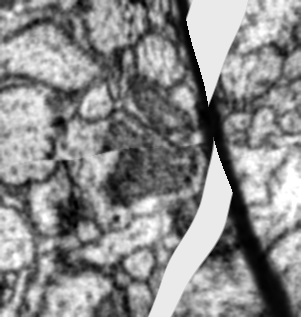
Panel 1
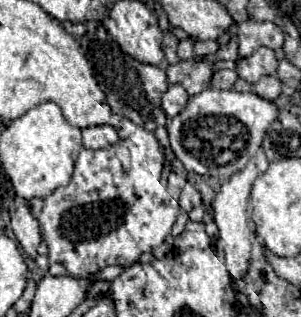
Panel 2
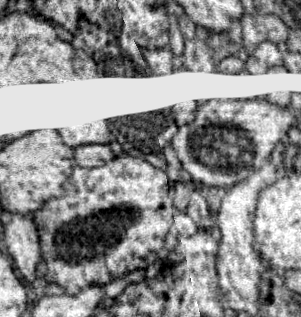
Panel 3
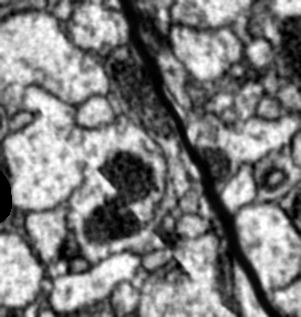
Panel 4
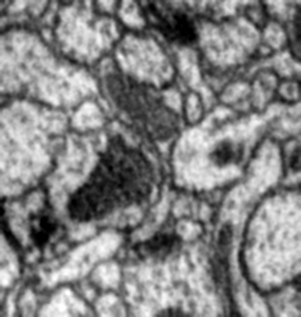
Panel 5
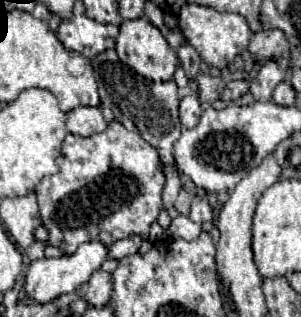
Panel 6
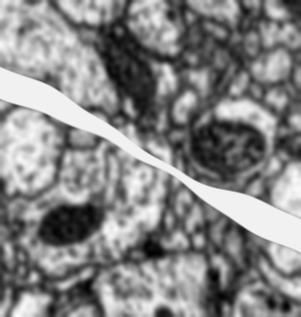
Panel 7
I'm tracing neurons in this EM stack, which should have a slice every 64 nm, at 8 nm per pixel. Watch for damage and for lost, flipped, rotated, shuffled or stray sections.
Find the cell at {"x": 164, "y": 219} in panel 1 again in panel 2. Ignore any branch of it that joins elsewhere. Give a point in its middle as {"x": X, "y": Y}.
{"x": 56, "y": 298}

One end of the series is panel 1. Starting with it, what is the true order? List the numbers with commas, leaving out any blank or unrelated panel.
1, 5, 4, 6, 3, 2, 7

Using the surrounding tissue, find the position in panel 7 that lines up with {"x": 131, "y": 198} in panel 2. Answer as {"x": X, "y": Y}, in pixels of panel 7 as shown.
{"x": 115, "y": 196}

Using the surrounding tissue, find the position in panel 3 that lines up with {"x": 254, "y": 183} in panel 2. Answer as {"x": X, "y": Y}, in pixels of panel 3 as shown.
{"x": 262, "y": 195}

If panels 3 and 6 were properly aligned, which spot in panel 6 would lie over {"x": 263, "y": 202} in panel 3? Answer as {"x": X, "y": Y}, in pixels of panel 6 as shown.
{"x": 265, "y": 201}

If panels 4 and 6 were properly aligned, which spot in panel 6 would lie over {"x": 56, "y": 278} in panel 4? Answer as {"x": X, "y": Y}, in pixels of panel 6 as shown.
{"x": 34, "y": 263}

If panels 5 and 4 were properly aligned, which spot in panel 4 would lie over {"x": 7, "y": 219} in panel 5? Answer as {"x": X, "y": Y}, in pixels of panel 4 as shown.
{"x": 32, "y": 232}

